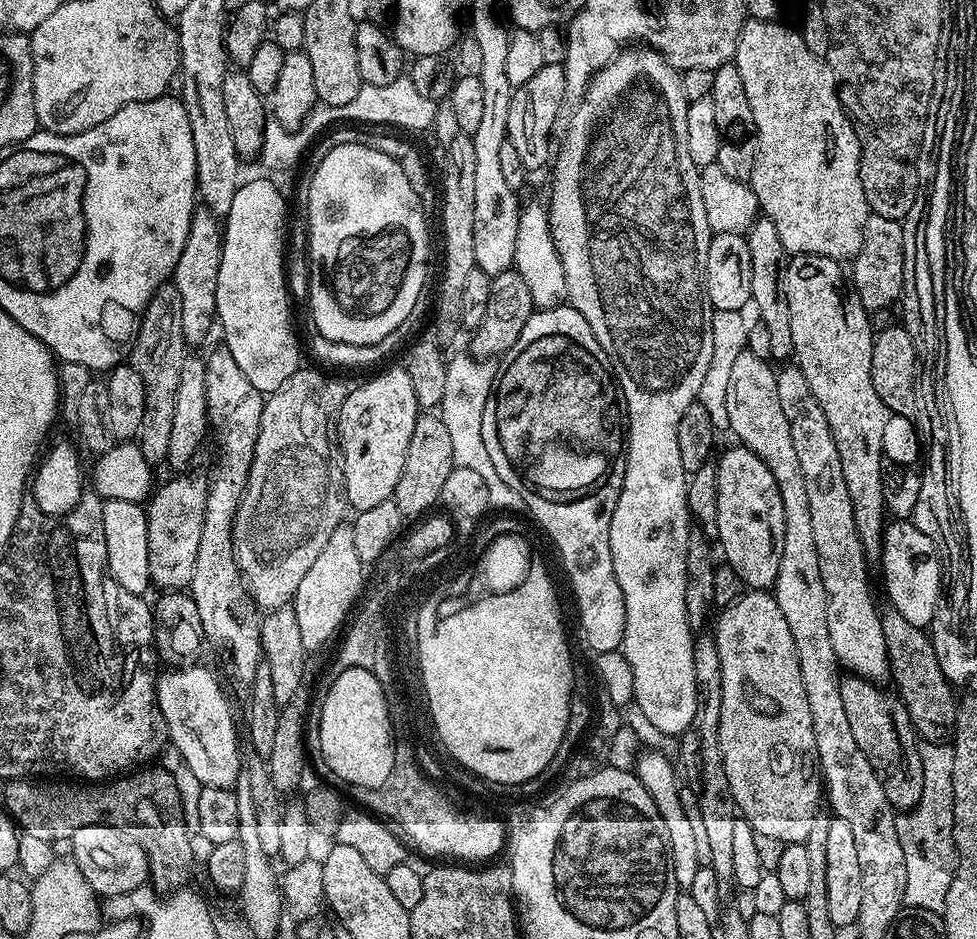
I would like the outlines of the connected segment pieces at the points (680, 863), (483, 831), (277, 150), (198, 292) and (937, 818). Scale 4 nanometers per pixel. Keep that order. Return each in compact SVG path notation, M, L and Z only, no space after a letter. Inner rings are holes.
M660 750L641 751L636 757L634 771L642 786L646 788L646 794L650 794L650 798L660 815L660 826L664 834L668 862L672 865L672 877L676 887L680 890L686 890L690 886L690 882L694 882L694 874L698 874L701 867L698 862L698 849L694 839L694 830L690 818L686 818L686 810L682 810L681 785L678 783L678 772L673 761L671 764L663 756L664 754Z
M400 748L400 764L394 764L390 778L386 778L382 786L351 786L350 794L360 803L357 805L361 809L379 814L385 821L395 825L409 841L412 839L422 851L432 856L453 856L456 862L488 862L499 852L503 853L506 848L505 821L500 818L491 820L488 816L467 816L459 812L423 776L419 763L412 768L416 762L416 752L408 756L408 748Z
M401 78L390 82L390 86L370 86L361 83L358 95L346 106L326 108L317 106L304 119L302 126L295 130L280 127L277 120L269 119L264 126L264 137L258 157L268 168L292 168L300 160L300 155L309 151L310 145L325 131L328 120L361 120L364 124L393 124L396 128L409 128L412 132L431 129L436 117L437 101L418 94L411 78Z
M207 210L192 213L190 234L186 246L182 246L182 258L171 274L171 283L175 284L182 302L182 334L185 345L200 344L214 328L216 318L216 295L218 294L218 266L222 262L222 224Z
M920 744L922 758L922 798L918 806L901 811L896 818L898 842L906 854L906 894L904 904L909 908L934 910L943 913L946 894L956 873L956 847L954 846L954 750L952 744Z

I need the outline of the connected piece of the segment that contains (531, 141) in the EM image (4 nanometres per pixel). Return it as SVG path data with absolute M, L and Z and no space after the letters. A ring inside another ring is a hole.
M544 64L538 74L533 74L522 86L512 89L510 114L506 118L506 130L510 146L518 153L525 173L536 172L550 160L548 135L560 116L560 107L566 104L566 74L563 64Z

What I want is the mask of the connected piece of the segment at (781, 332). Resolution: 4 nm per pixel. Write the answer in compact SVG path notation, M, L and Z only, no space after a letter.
M757 218L746 233L750 252L750 290L752 291L751 307L756 308L758 323L766 328L770 337L770 354L773 361L784 360L793 355L792 335L790 334L790 306L786 306L784 293L784 265L786 253L774 230L774 222L766 218Z

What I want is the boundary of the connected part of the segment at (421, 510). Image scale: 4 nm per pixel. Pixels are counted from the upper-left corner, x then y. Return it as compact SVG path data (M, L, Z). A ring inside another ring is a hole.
M428 410L421 411L414 422L414 434L410 434L410 446L406 446L406 462L402 466L402 478L398 478L398 486L392 495L401 517L423 517L435 509L432 507L440 504L442 486L454 467L453 458L454 449L450 443L450 434L439 415Z

